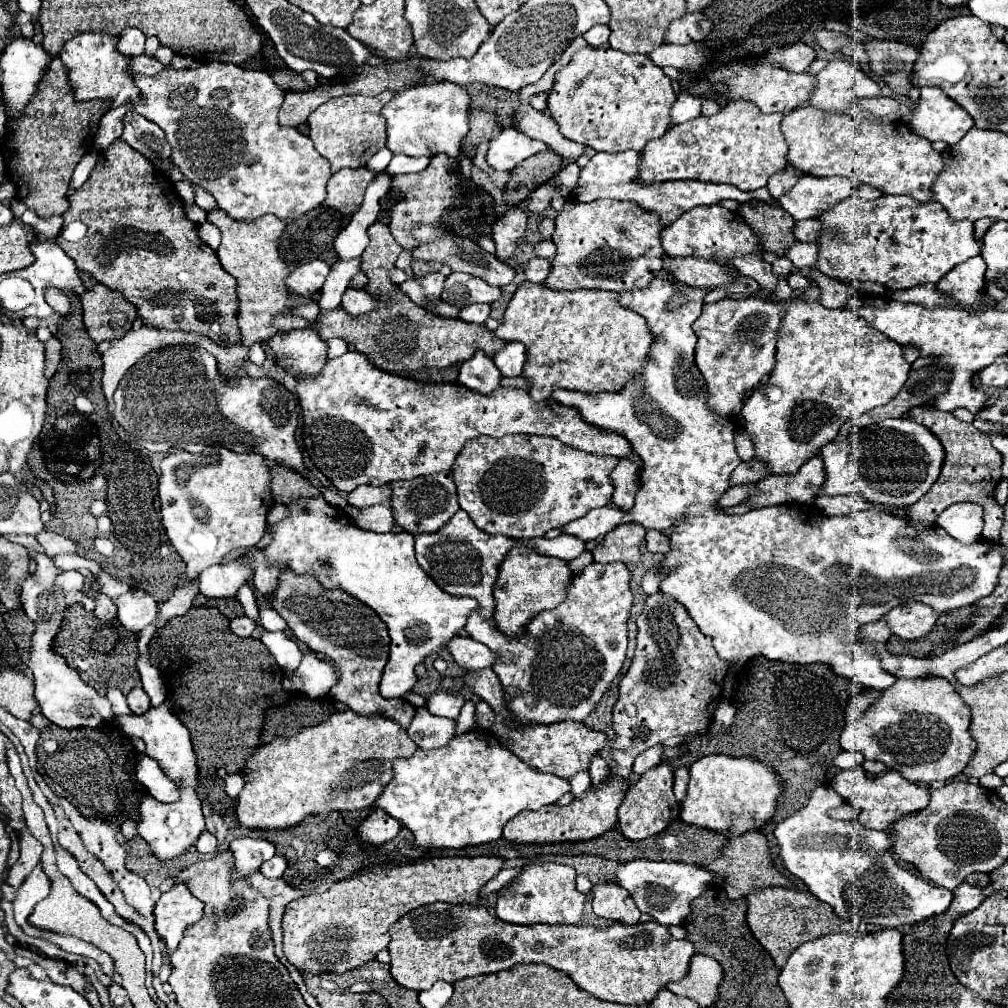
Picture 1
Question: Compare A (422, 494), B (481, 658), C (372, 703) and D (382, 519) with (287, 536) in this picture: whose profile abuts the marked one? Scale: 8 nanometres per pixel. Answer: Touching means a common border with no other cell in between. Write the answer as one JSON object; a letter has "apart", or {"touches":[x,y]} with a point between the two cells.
{"A":{"touches":[405,531]},"B":{"touches":[450,640]},"C":{"touches":[362,603]},"D":{"touches":[370,530]}}

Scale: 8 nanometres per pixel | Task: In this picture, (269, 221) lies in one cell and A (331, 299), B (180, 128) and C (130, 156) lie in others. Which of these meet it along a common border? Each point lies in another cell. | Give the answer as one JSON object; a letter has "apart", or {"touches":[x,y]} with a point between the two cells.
{"A":{"touches":[319,309]},"B":{"touches":[253,219]},"C":{"touches":[236,293]}}

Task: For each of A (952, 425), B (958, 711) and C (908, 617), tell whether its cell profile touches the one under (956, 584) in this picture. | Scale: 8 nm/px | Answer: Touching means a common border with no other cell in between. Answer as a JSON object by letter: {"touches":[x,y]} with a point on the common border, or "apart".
{"A":{"touches":[991,541]},"B":{"touches":[890,686]},"C":{"touches":[913,600]}}

